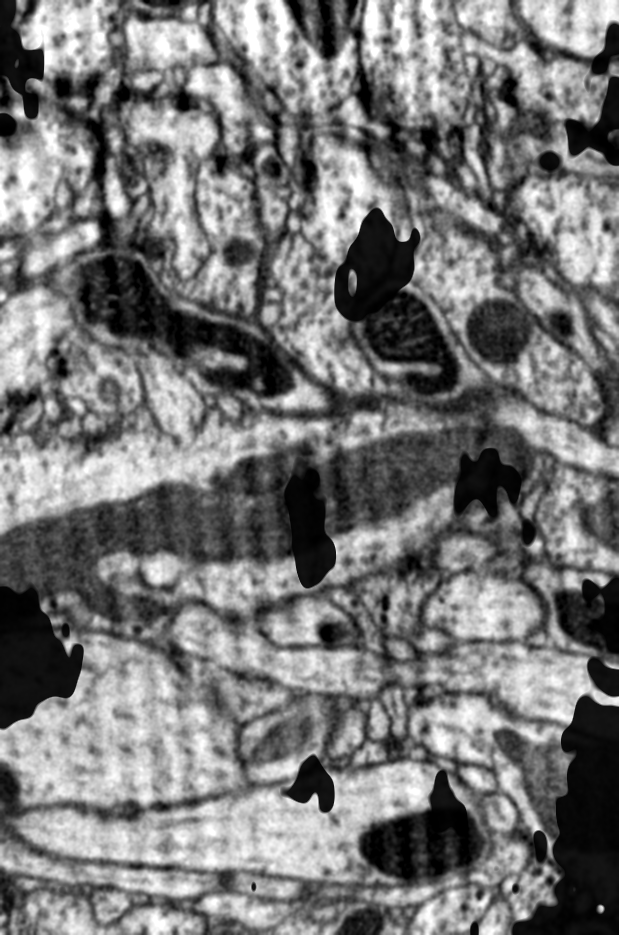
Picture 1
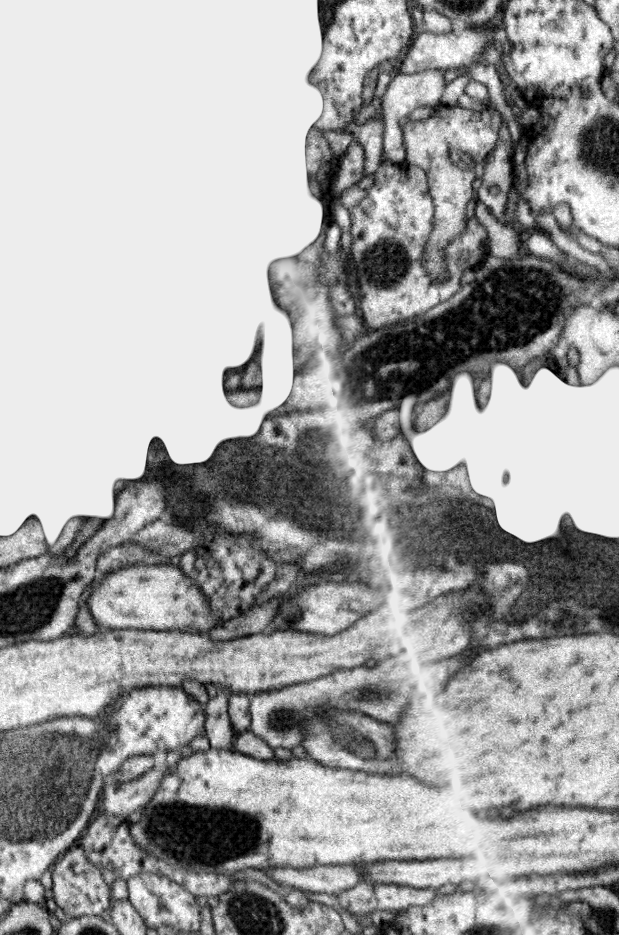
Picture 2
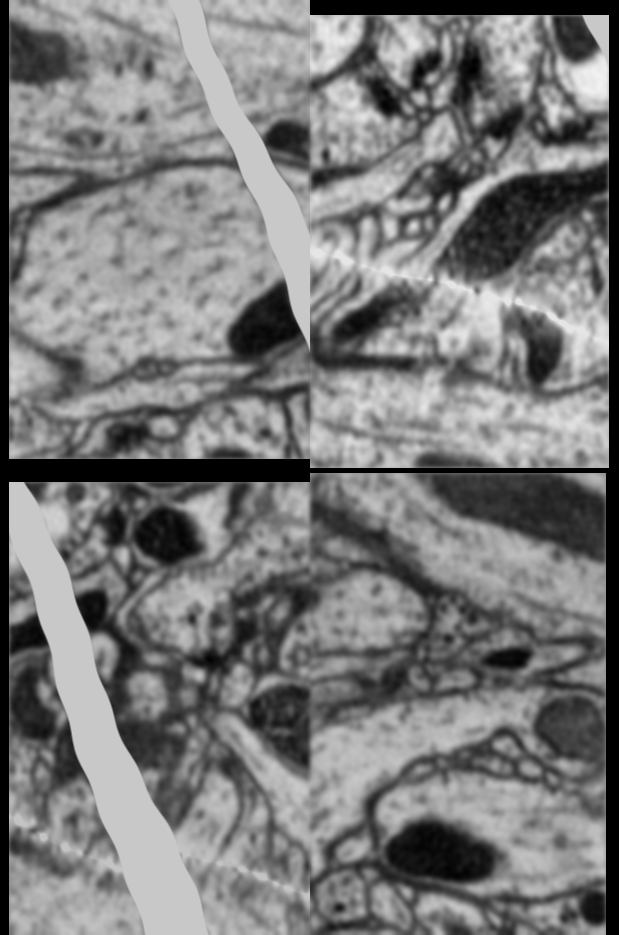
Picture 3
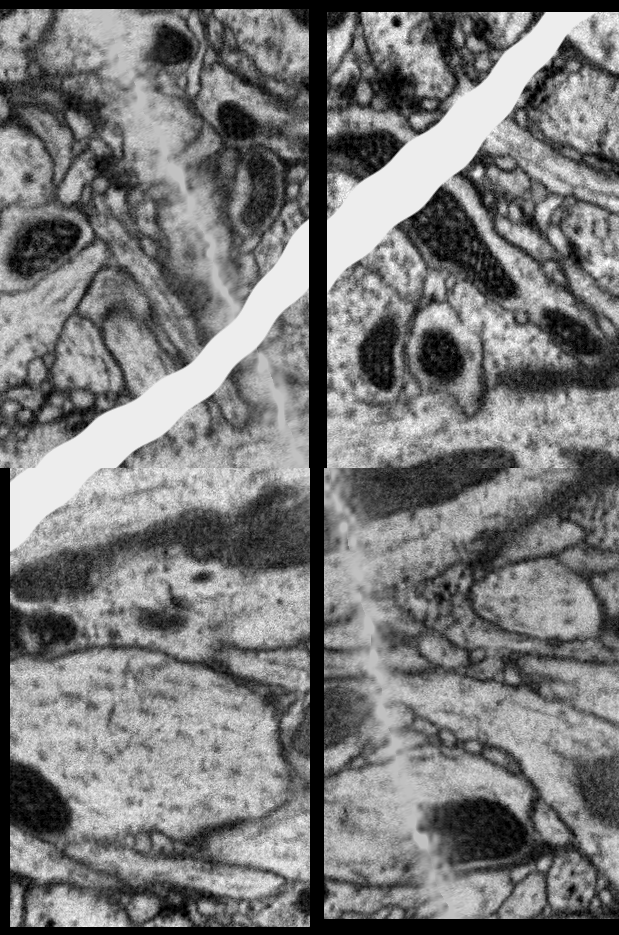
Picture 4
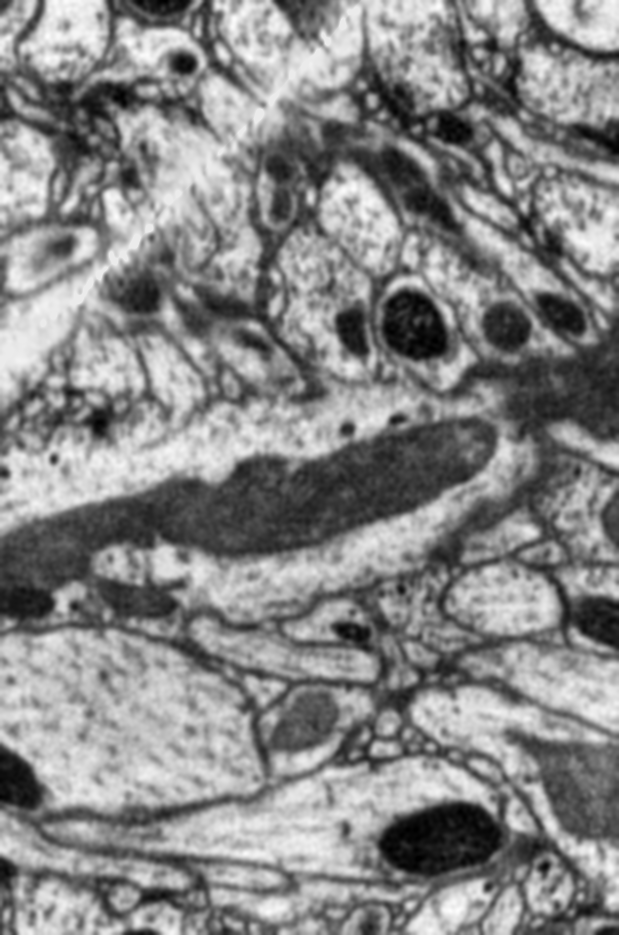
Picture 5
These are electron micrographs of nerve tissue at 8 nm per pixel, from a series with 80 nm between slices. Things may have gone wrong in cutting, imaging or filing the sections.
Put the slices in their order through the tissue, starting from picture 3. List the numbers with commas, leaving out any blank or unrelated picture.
3, 4, 5, 1, 2

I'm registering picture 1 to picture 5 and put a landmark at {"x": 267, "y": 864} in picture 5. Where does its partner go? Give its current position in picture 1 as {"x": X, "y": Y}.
{"x": 260, "y": 870}

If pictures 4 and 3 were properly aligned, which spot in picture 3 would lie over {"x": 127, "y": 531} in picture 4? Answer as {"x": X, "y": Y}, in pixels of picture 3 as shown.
{"x": 218, "y": 32}

